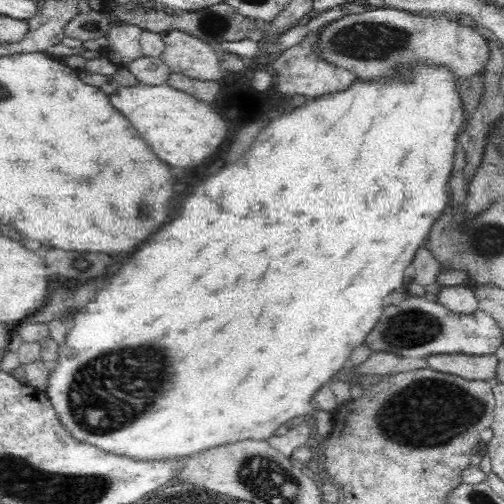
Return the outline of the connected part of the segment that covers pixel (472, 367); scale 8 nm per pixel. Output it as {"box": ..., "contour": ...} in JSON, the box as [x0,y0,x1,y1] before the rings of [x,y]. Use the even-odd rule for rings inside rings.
{"box":[426,354,499,381],"contour":[[[430,354],[426,362],[432,370],[469,381],[493,381],[499,361],[495,355]]]}

